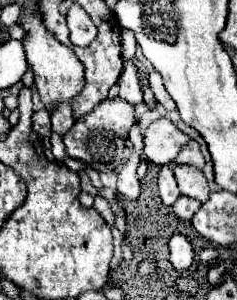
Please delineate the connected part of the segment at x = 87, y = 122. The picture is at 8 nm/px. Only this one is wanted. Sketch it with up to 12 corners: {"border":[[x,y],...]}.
{"border":[[115,98],[63,136],[67,154],[97,172],[121,164],[135,124]]}

